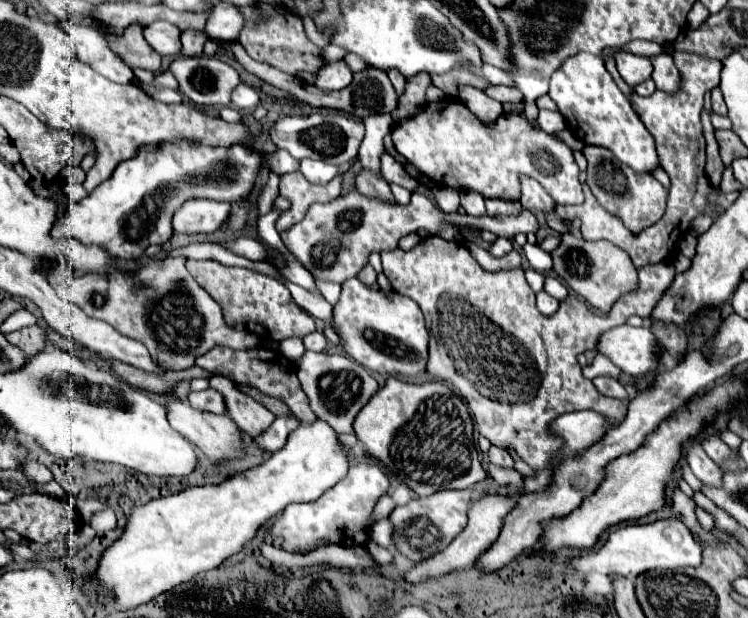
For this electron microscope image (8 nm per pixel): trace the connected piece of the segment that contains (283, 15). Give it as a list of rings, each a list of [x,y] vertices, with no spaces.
[[[241,7],[243,15],[245,15],[245,25],[241,29],[241,45],[245,47],[245,51],[257,59],[257,61],[267,61],[271,63],[273,67],[289,73],[289,75],[295,75],[297,71],[307,71],[307,73],[317,73],[317,69],[323,65],[323,59],[321,59],[321,49],[317,45],[313,45],[307,37],[305,37],[305,31],[303,31],[303,25],[299,21],[299,17],[295,17],[293,13],[287,13],[283,7],[277,9],[277,13],[267,21],[267,23],[261,23],[261,25],[253,25],[257,13],[255,13],[255,7]]]

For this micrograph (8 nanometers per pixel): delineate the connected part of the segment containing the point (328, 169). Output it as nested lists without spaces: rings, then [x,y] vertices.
[[[303,159],[299,171],[305,175],[307,181],[313,181],[315,185],[325,185],[339,173],[335,165],[327,165],[325,161],[315,159]]]

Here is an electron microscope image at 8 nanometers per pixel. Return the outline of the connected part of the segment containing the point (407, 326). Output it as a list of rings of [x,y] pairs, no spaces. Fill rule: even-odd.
[[[347,279],[339,303],[333,307],[333,327],[345,339],[347,353],[369,371],[395,377],[417,377],[427,371],[429,333],[417,303],[405,295],[385,297],[379,289]]]

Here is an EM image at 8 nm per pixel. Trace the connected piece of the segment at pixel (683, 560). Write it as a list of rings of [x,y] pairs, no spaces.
[[[659,519],[647,525],[625,525],[613,531],[607,543],[597,553],[587,553],[571,561],[571,567],[589,575],[589,573],[603,573],[603,575],[621,575],[621,577],[637,577],[651,569],[675,569],[675,567],[699,567],[701,565],[701,545],[693,539],[693,533],[687,525],[677,519]]]

